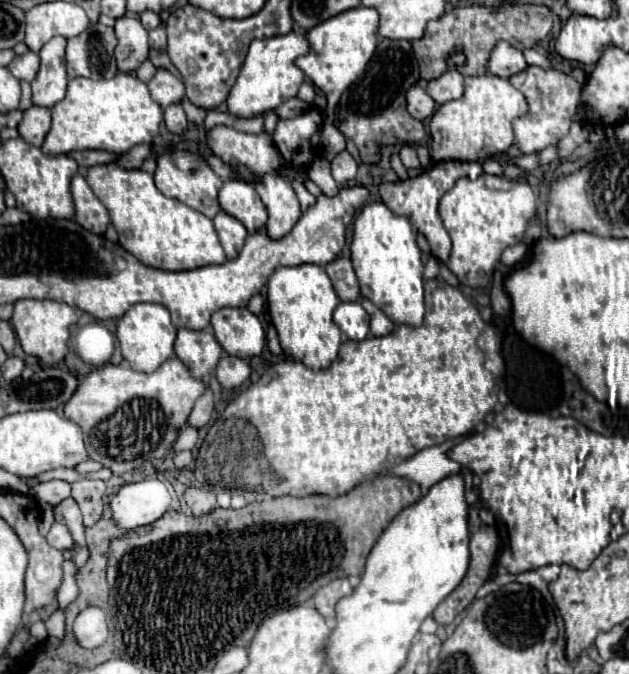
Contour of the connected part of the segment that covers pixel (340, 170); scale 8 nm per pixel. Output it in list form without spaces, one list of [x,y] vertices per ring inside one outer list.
[[[343,150],[341,154],[337,154],[331,160],[331,172],[333,172],[333,178],[337,180],[337,184],[351,182],[357,174],[357,160],[347,150]]]

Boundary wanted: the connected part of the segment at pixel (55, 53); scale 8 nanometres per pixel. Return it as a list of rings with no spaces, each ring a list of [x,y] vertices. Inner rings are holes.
[[[53,36],[39,52],[41,70],[31,82],[33,104],[37,106],[55,106],[61,98],[65,98],[69,84],[65,66],[65,44],[67,40],[63,36]]]

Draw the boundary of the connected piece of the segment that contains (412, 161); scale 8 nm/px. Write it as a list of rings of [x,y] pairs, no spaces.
[[[405,144],[405,146],[401,148],[401,160],[403,160],[403,164],[405,164],[407,168],[419,168],[417,152],[415,152],[415,148],[409,146],[409,144]]]

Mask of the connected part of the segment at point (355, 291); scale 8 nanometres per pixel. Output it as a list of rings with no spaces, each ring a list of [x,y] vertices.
[[[343,256],[335,258],[333,262],[329,262],[325,266],[325,272],[329,274],[329,278],[335,286],[335,292],[343,302],[357,302],[359,300],[359,296],[361,296],[359,282],[357,282],[353,264],[349,258],[343,258]]]

